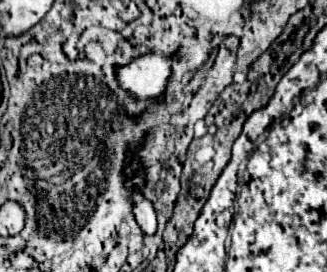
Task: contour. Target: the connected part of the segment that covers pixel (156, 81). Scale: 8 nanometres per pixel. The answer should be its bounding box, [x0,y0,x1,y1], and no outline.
[119,54,171,98]

